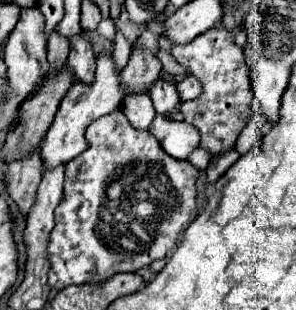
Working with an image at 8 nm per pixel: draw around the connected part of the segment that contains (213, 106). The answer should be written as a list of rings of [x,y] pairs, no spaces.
[[[213,27],[195,37],[189,45],[173,45],[171,55],[203,85],[203,93],[197,99],[181,103],[185,121],[201,135],[199,147],[211,155],[233,149],[239,133],[249,123],[249,109],[253,105],[253,93],[249,89],[249,65],[245,65],[243,47],[233,43],[231,33],[225,33],[221,27]]]

